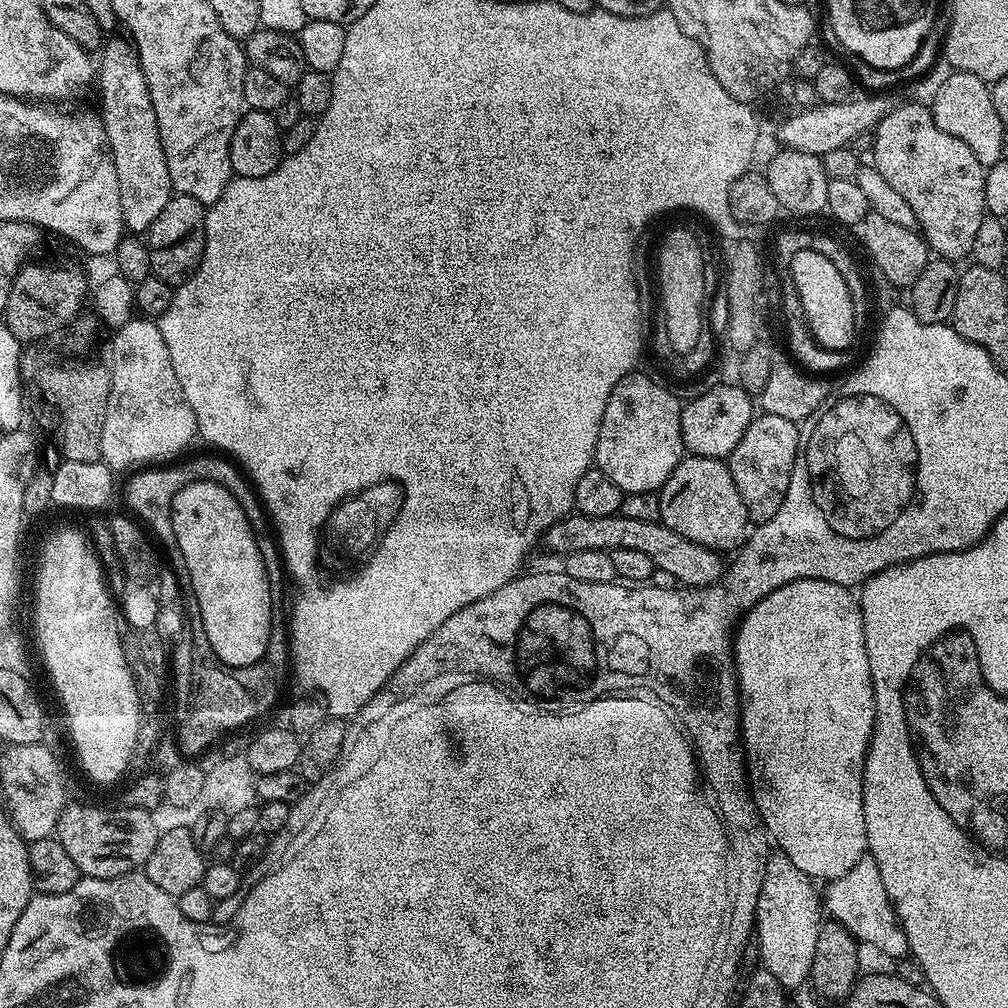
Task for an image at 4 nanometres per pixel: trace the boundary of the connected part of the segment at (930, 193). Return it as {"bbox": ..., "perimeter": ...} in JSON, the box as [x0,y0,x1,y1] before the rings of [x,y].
{"bbox":[871,104,985,262],"perimeter":[[[898,104],[893,107],[891,112],[886,114],[886,118],[882,118],[882,122],[874,129],[874,137],[876,141],[872,144],[872,160],[871,163],[878,170],[878,174],[882,174],[882,178],[886,178],[886,182],[890,182],[890,186],[894,186],[894,190],[898,190],[898,194],[902,194],[902,198],[906,198],[906,202],[910,204],[910,210],[914,212],[914,218],[918,225],[918,231],[923,236],[929,249],[937,257],[951,260],[953,262],[960,262],[960,259],[971,257],[972,247],[974,246],[974,237],[978,234],[978,226],[982,226],[985,218],[984,210],[984,173],[985,168],[980,165],[978,158],[974,158],[974,150],[970,150],[970,146],[966,146],[966,142],[958,142],[958,138],[952,137],[950,134],[938,130],[938,126],[932,117],[931,107],[920,104]]]}

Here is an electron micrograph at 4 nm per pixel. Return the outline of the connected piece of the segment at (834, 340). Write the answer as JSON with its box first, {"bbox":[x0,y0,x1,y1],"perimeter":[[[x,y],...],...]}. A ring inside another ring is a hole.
{"bbox":[790,249,858,352],"perimeter":[[[804,249],[795,254],[790,265],[790,280],[798,290],[798,298],[802,302],[804,317],[812,337],[824,348],[835,352],[851,349],[852,339],[858,332],[854,322],[854,302],[850,298],[850,286],[846,286],[846,278],[826,254],[818,254],[818,250]]]}

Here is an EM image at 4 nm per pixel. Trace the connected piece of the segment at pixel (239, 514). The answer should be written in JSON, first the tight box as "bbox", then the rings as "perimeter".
{"bbox":[172,478,272,668],"perimeter":[[[210,478],[190,482],[182,486],[178,494],[174,494],[172,520],[178,549],[182,550],[182,558],[190,570],[194,594],[197,596],[204,640],[214,650],[216,659],[222,664],[229,664],[231,668],[245,668],[258,663],[264,656],[272,633],[270,582],[264,572],[264,559],[258,550],[256,532],[234,494]]]}

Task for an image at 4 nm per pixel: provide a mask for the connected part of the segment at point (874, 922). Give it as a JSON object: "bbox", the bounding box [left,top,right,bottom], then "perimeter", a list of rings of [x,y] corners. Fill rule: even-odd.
{"bbox":[822,855,909,956],"perimeter":[[[864,855],[858,862],[854,862],[852,870],[842,874],[842,878],[831,881],[825,888],[828,889],[822,892],[823,911],[845,927],[861,945],[869,944],[884,956],[909,955],[906,934],[900,928],[896,911],[886,894],[886,886],[882,886],[882,874],[878,874],[878,862],[874,862],[872,856]]]}

